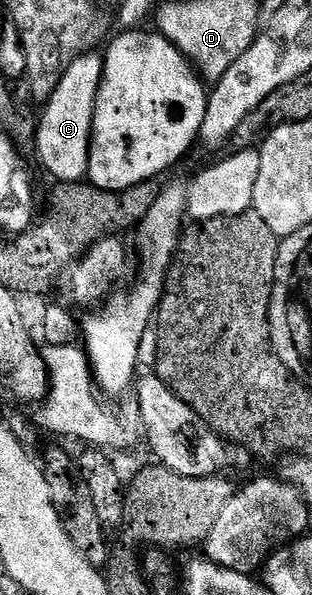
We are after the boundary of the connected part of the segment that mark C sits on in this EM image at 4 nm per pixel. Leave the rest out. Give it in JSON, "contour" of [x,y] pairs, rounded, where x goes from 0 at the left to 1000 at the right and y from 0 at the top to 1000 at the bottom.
{"contour":[[[263,89],[212,113],[183,136],[183,148],[154,161],[157,176],[128,192],[115,262],[173,294],[183,308],[256,308],[282,296],[288,249],[298,245],[298,198],[337,101],[324,92]]]}

